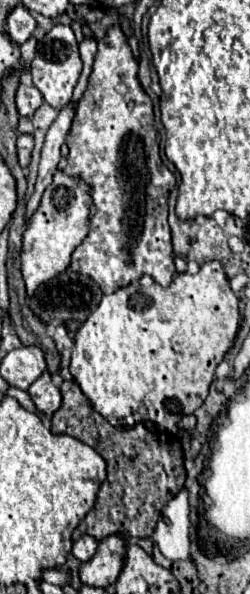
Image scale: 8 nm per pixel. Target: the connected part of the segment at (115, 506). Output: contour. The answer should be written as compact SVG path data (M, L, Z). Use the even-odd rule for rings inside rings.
M64 381L60 385L60 393L62 393L62 405L52 415L52 433L54 435L66 433L98 451L106 461L108 471L108 477L98 491L94 509L90 509L84 521L76 527L72 539L78 541L82 535L106 539L108 535L116 533L122 533L128 539L150 537L158 519L162 517L162 509L178 493L178 485L170 487L168 475L160 465L158 437L152 431L148 431L142 423L128 429L112 427L98 411L92 409L88 397L74 381Z

